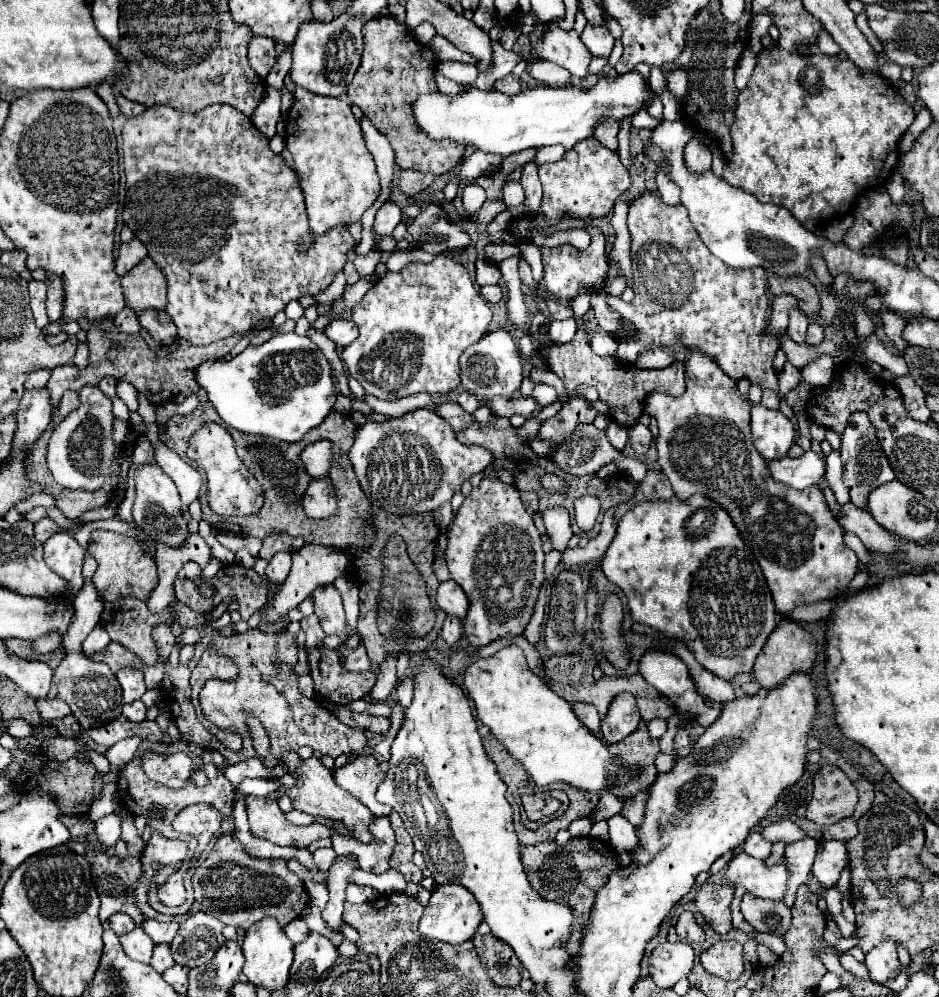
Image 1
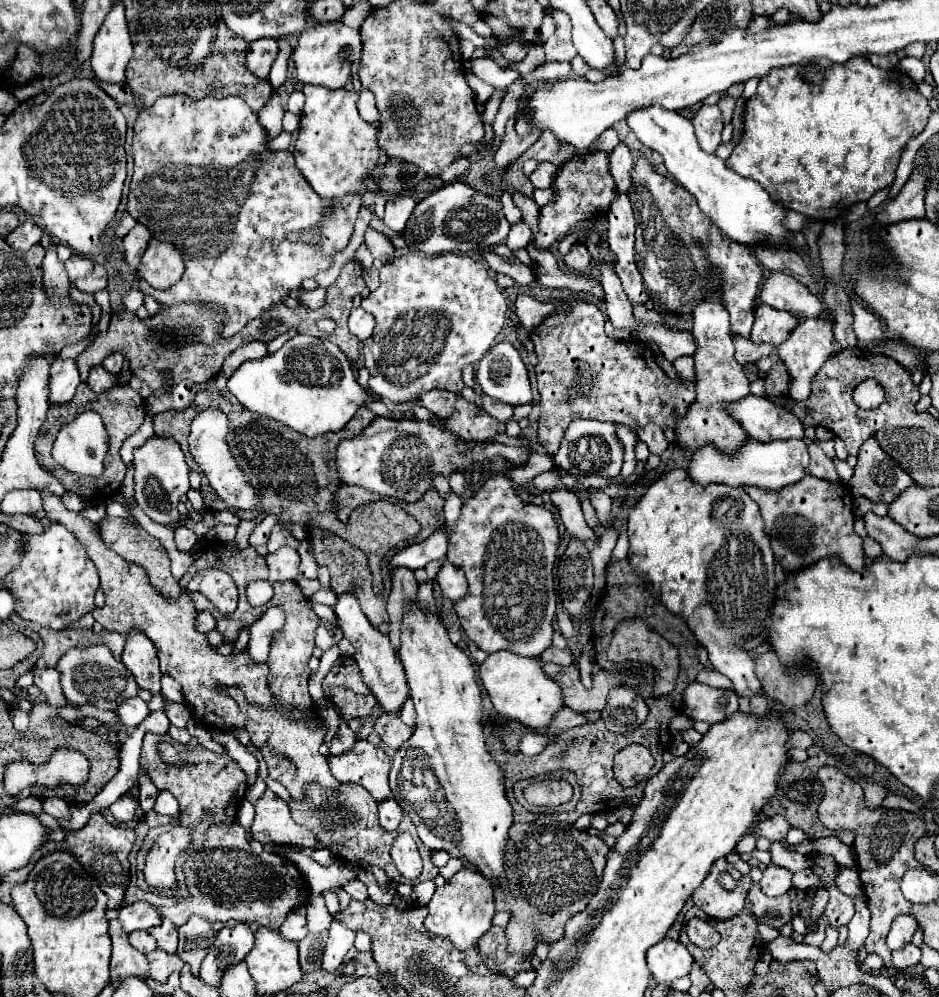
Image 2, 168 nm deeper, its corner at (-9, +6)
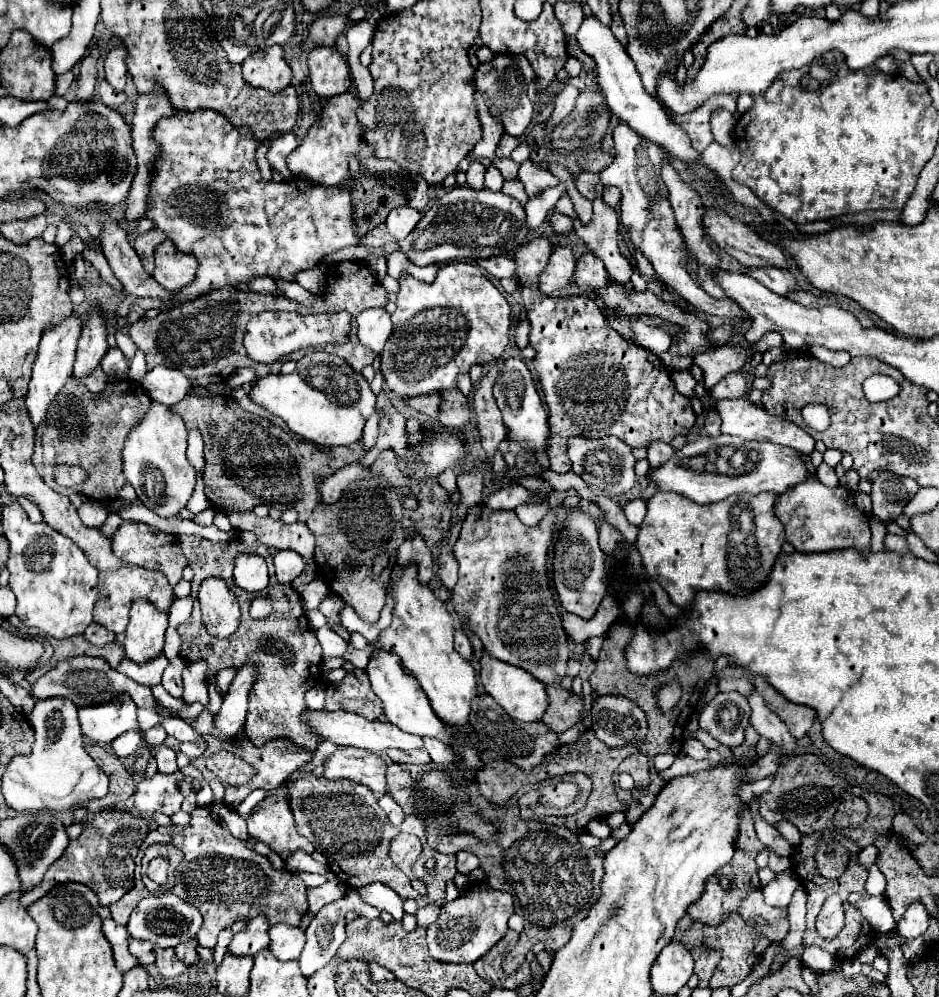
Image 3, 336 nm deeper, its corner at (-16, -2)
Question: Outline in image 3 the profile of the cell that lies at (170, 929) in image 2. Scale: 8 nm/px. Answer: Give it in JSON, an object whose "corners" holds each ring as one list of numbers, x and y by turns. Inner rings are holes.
{"corners":[[156,947,154,953,156,953,156,967,158,967,162,977,178,977,178,975,182,975,186,971,186,965,176,959,174,949]]}

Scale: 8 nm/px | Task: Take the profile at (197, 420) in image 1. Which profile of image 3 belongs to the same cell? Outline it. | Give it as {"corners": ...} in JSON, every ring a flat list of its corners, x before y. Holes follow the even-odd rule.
{"corners":[[188,395,176,403,172,411,178,413,190,429,198,427,202,433,205,442,204,485,206,497,214,509,248,511,256,505,266,505,280,511,296,509,300,521,306,521,316,503,320,503,316,477,326,479,340,467,362,459,362,441,350,445,350,459,338,459,338,453,348,447,314,451,310,443,292,441,268,419,242,411,230,395],[210,429,216,431,214,437,210,437]]}

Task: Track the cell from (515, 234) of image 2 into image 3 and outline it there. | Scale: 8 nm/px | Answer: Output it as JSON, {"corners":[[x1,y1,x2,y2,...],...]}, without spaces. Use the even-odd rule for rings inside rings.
{"corners":[[558,183,556,187,548,187,542,193,538,193,536,197,528,197,524,209,526,209,526,217,528,223,532,223,532,229,540,227,542,221,548,217,548,213,554,209,556,201,560,199,560,195,564,193,564,185]]}

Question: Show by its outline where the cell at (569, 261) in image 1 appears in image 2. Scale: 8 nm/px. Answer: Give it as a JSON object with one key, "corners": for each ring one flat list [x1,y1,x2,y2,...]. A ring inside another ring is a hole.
{"corners":[[583,243,573,245,571,251,569,251,567,255,563,255,563,263,565,263,567,267,579,271,579,273,585,273,585,271,587,271,589,259,591,259,591,255,589,255,589,251,587,251,587,247,585,247]]}

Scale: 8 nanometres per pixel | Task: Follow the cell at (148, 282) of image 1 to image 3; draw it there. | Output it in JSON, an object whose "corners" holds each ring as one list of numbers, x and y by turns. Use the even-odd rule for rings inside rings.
{"corners":[[164,241,154,251,156,257,156,271,154,279,166,291,180,291,188,287,196,279,198,261,194,255,178,251,172,241]]}

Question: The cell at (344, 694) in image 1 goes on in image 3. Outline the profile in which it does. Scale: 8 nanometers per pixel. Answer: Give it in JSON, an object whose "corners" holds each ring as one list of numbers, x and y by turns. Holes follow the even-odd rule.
{"corners":[[354,669,342,681,330,683,326,689,326,703,324,709,328,711,354,711,368,721,374,721,382,715,382,703,370,687,368,675,364,669]]}

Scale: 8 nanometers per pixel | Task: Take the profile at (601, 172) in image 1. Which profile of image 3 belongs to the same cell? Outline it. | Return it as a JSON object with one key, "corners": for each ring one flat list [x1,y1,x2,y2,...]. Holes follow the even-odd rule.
{"corners":[[540,237,524,243,514,253,520,295,532,327,530,345,536,349,534,367,550,415,550,469,556,473,568,473,572,469,566,455,566,441,570,437,602,439,616,435,630,447,648,447,650,441,670,443,676,435,688,435,694,427,696,413,690,399,676,391,670,371,658,355,616,333,590,297,554,297,538,289,538,277,552,249,554,243,548,237]]}

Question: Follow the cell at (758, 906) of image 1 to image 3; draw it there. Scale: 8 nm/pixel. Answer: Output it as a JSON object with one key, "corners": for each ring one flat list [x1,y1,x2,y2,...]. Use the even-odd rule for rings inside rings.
{"corners":[[760,891,748,893,748,897,742,901,738,910,742,919,760,935,764,935,770,941,780,941,788,933,788,919,786,909,774,909,768,907,762,899]]}

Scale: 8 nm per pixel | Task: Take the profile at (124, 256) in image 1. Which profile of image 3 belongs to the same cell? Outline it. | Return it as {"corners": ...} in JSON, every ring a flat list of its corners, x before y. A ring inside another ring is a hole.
{"corners":[[152,229,152,231,148,231,148,233,138,235,138,237,134,239,134,243,132,243,148,275,154,273,154,247,156,247,158,243,162,243,164,239,166,239,164,231,160,231,160,229]]}

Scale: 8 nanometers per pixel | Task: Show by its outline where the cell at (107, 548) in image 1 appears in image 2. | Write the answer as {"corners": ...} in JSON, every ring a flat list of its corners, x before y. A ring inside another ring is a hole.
{"corners":[[105,517,101,523,99,523,99,531,101,531,101,541,113,549,117,555,121,555,123,559,143,567,151,579,151,585,161,591,161,595,165,595,165,599,177,599,183,591,179,587,179,581,171,575,169,571,169,557,167,557,167,551,165,547,159,543,159,539,151,537,143,527,139,525,129,525,125,523,121,517]]}

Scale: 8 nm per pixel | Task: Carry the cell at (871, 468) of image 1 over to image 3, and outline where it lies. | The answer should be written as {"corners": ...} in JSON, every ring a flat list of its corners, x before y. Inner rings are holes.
{"corners":[[886,471,880,473,880,477,872,483,872,513,884,525,894,523,918,489,920,487,914,479,904,479]]}

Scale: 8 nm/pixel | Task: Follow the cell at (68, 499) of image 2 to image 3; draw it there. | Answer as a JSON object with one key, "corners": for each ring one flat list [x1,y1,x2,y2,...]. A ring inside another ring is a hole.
{"corners":[[86,501,78,513,82,515,82,523,88,527,100,527,106,521,106,509,96,501]]}

